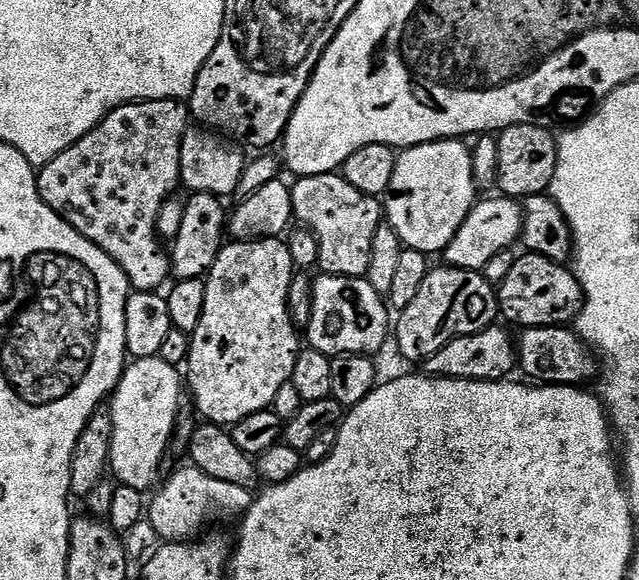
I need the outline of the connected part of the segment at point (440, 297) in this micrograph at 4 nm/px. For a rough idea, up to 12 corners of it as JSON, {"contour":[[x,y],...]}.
{"contour":[[440,264],[393,342],[419,364],[499,317],[480,271]]}

